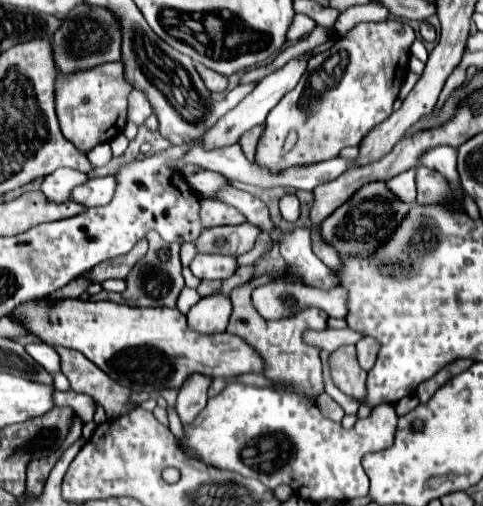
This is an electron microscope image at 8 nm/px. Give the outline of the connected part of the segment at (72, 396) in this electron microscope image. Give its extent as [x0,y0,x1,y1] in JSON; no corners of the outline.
[56,391,94,423]

